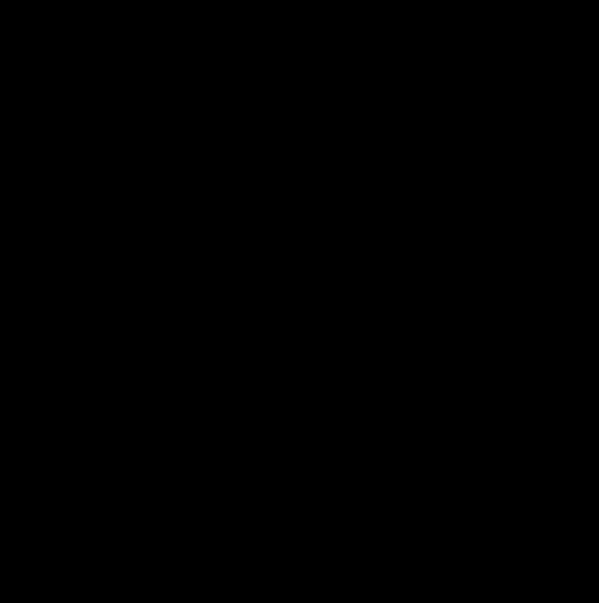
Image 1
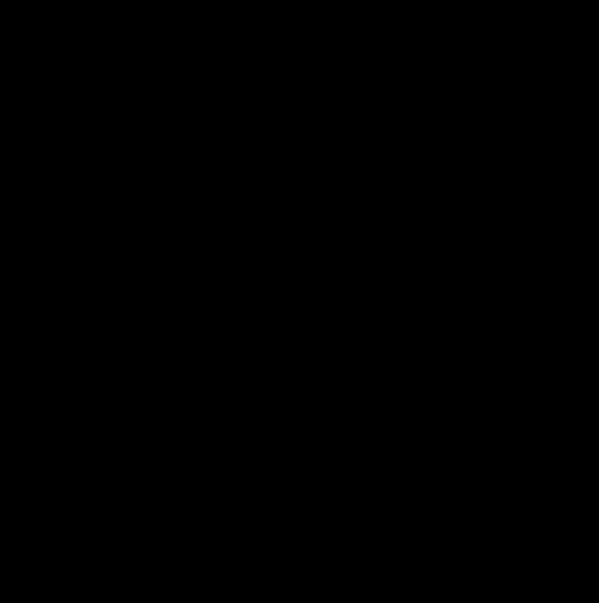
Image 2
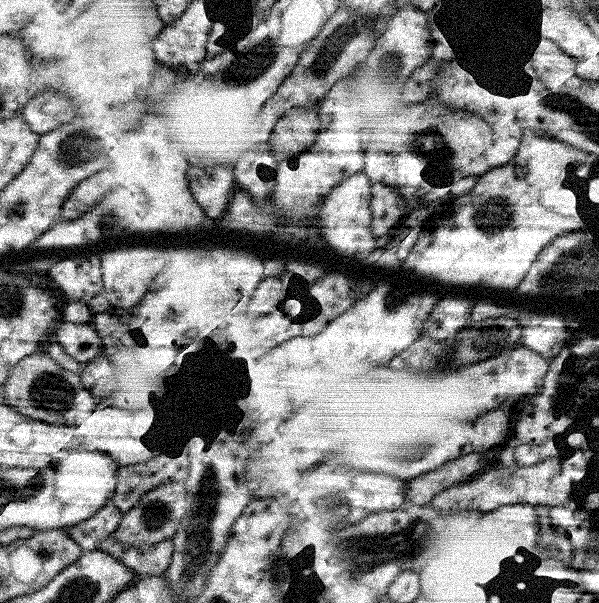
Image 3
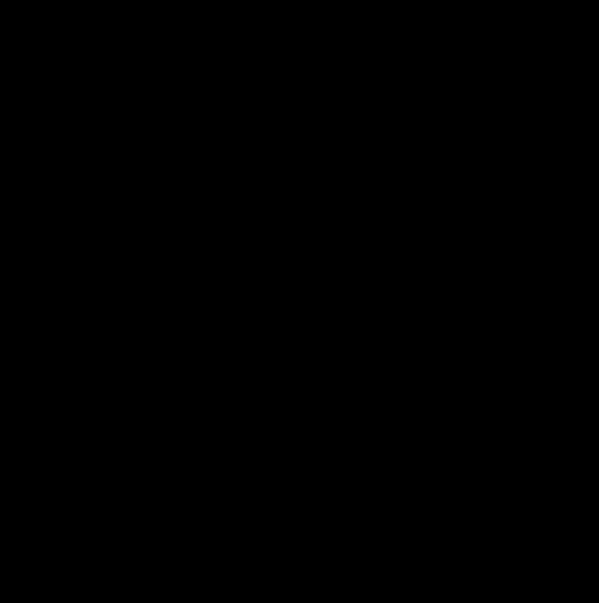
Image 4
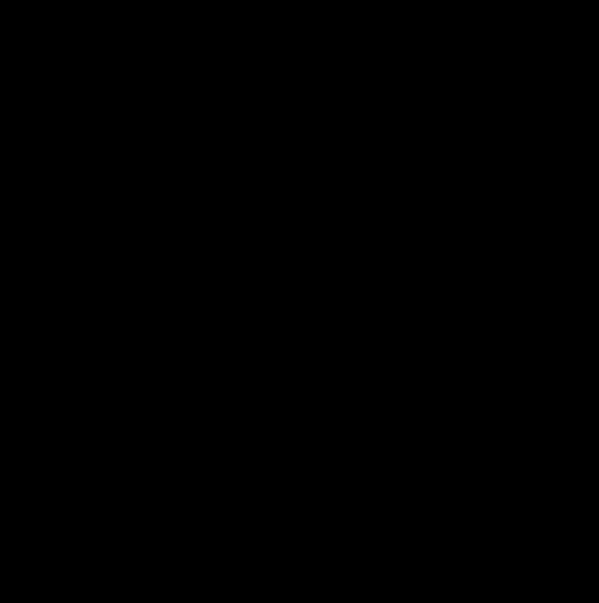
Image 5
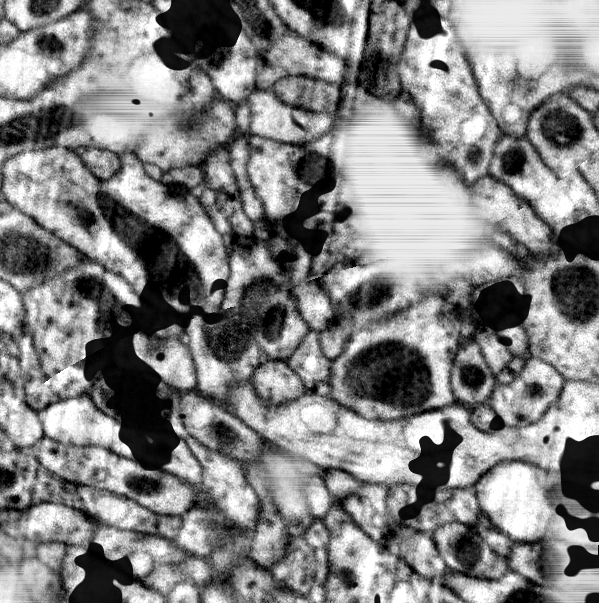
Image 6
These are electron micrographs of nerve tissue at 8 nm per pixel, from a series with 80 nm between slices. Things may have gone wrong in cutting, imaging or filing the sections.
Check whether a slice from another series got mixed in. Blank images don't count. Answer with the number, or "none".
none

